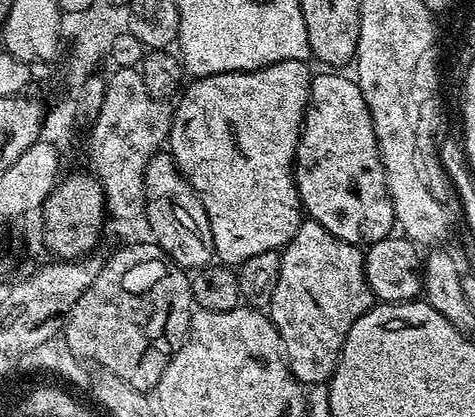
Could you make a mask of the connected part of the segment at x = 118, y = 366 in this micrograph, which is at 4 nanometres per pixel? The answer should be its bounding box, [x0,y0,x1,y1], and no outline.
[61,243,193,394]

